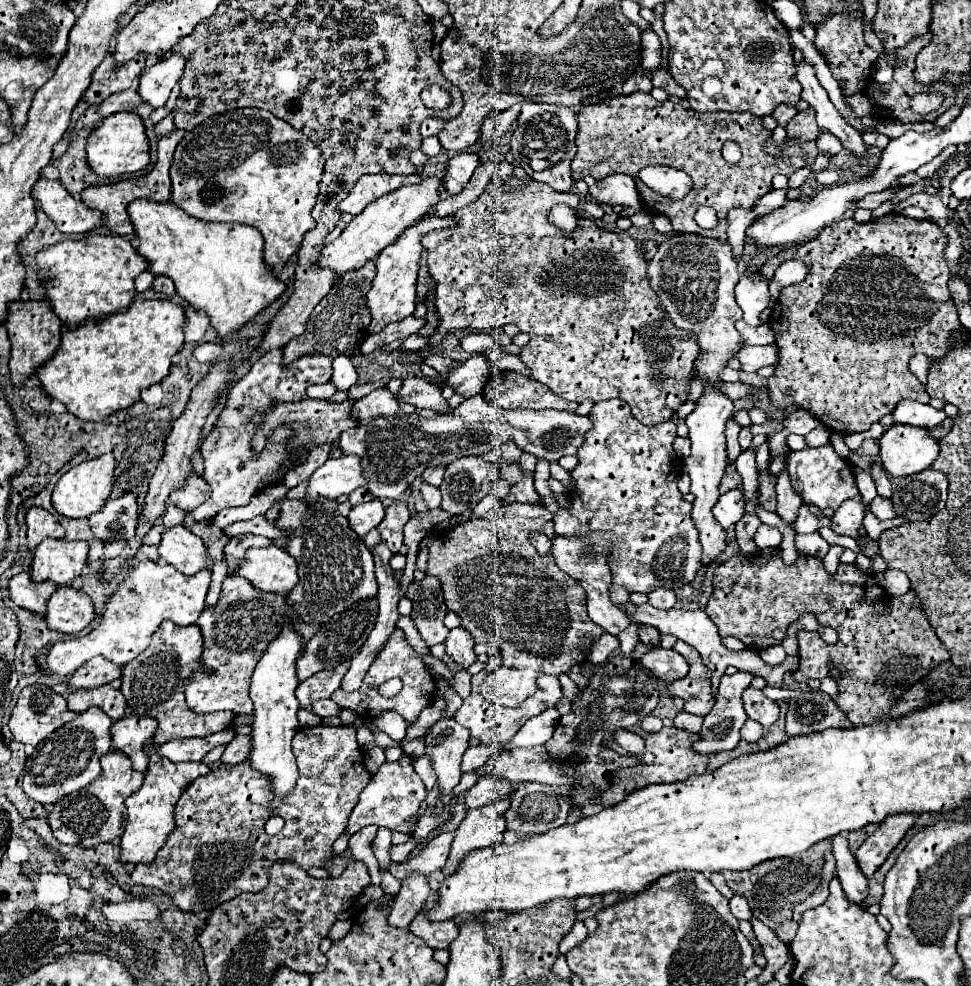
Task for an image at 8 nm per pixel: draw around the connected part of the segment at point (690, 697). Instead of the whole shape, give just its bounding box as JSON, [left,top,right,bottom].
[667,640,715,716]

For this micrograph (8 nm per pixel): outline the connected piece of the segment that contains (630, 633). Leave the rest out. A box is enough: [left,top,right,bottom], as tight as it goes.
[619,620,641,656]

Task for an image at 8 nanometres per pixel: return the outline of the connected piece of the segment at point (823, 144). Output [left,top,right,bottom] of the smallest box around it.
[817,130,843,154]

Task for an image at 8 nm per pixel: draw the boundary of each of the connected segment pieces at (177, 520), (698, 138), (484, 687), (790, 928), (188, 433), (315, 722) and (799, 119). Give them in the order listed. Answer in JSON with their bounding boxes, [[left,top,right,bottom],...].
[[163,504,183,528],[571,92,805,238],[427,504,603,706],[775,920,797,944],[143,362,231,522],[297,708,321,728],[787,108,819,142]]

